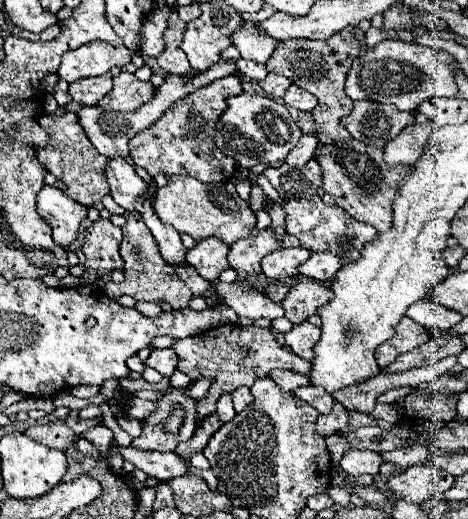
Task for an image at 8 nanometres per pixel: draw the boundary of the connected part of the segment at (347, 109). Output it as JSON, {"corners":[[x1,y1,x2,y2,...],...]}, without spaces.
{"corners":[[343,28,343,32,335,32,335,36,327,40,283,40,277,42,275,52,267,60,267,70,273,74,287,76,293,84,301,86,303,90,317,96,319,106,313,110,317,136,321,142,344,142,350,138,349,132,341,126,341,118,351,114,353,100,345,94,345,78,353,64,353,60,359,56,359,40,355,38,357,28]]}

